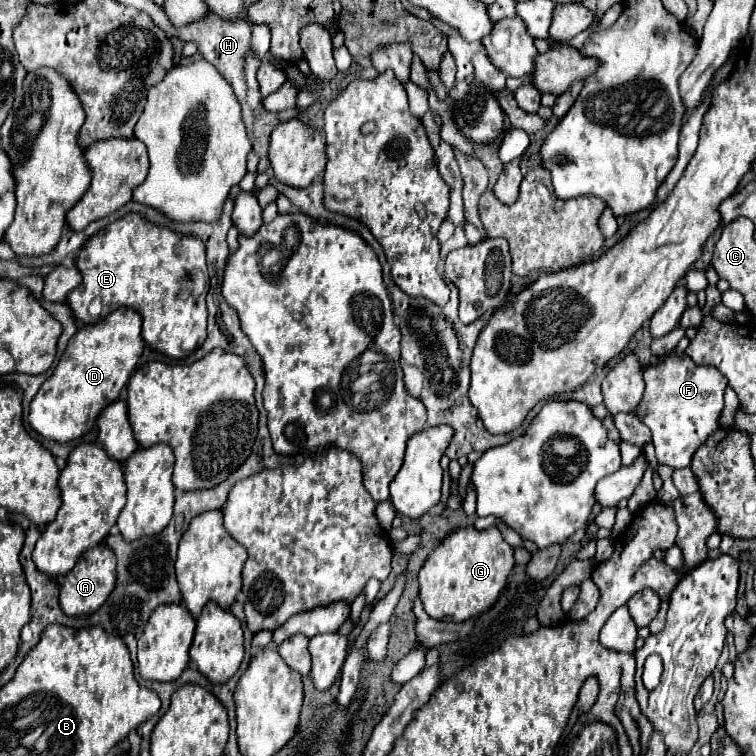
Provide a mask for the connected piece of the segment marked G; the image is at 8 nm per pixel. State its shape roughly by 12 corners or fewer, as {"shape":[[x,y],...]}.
{"shape":[[459,528],[419,570],[435,620],[493,606],[513,568],[497,528]]}

